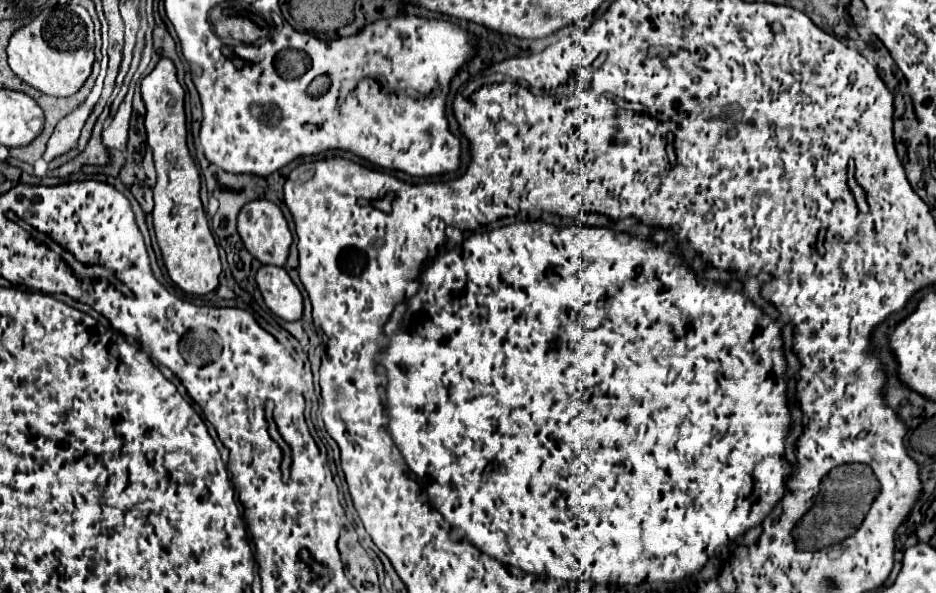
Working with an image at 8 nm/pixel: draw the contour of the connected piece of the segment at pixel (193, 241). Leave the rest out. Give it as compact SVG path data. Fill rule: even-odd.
M160 59L158 65L150 75L142 79L142 99L146 105L146 135L148 145L154 153L154 165L156 165L156 185L153 188L154 208L152 211L153 227L158 239L158 247L162 251L162 259L166 265L166 271L170 279L187 295L203 296L218 287L220 277L220 255L218 245L214 241L214 235L208 227L208 219L200 201L200 171L194 165L188 145L186 145L186 113L184 113L184 89L178 83L176 67L170 59Z

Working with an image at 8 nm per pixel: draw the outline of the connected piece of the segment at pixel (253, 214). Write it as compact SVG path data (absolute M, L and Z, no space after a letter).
M256 199L246 203L240 213L238 213L238 233L244 241L244 247L264 265L284 265L288 259L288 249L292 243L292 235L288 229L288 223L280 211L278 205L266 201L266 199Z

